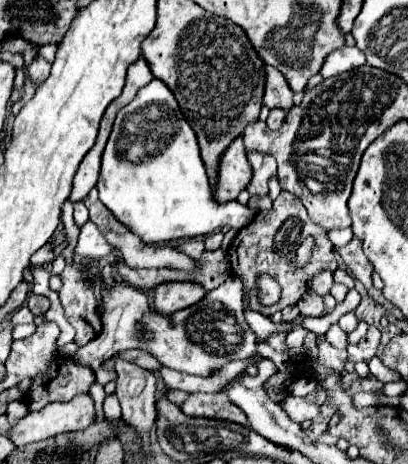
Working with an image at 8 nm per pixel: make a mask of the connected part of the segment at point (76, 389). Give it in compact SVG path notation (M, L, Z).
M57 356L51 364L49 364L49 372L43 372L39 376L35 376L31 380L29 386L29 412L37 412L41 408L45 408L51 402L65 402L71 400L77 394L89 394L91 384L95 382L95 374L93 370L77 364L73 358L63 358Z

